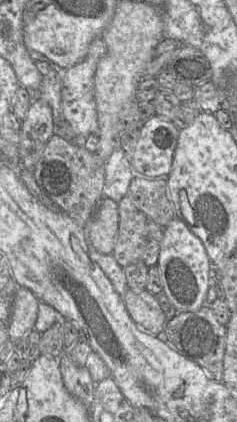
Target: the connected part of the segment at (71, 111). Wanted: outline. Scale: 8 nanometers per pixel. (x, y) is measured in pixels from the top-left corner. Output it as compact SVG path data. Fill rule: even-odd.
M96 37L90 44L83 61L62 71L61 112L63 120L72 128L76 138L86 138L98 131L97 109L94 99L94 76L99 60L106 53L106 45L102 37Z

